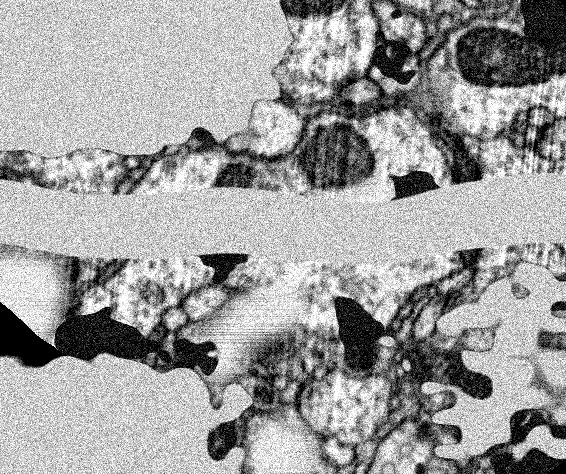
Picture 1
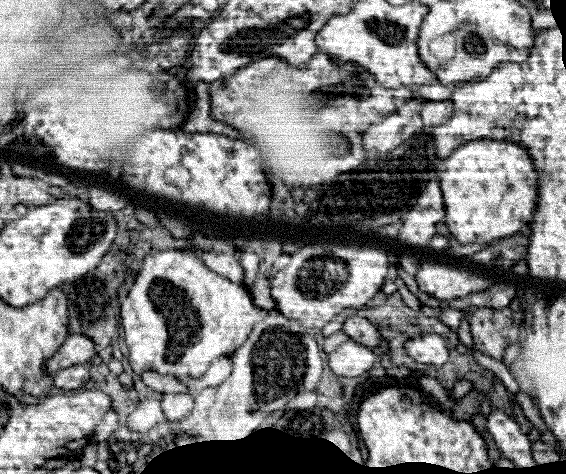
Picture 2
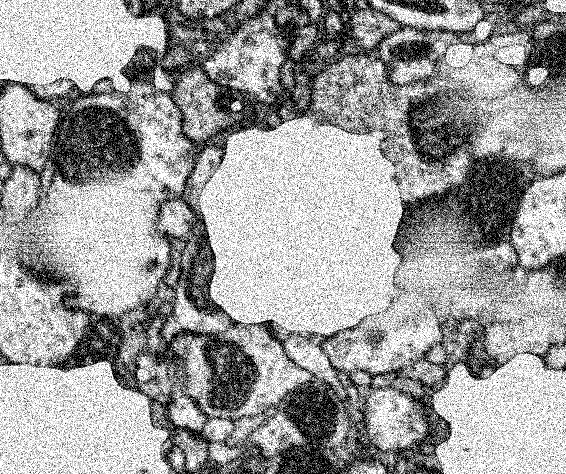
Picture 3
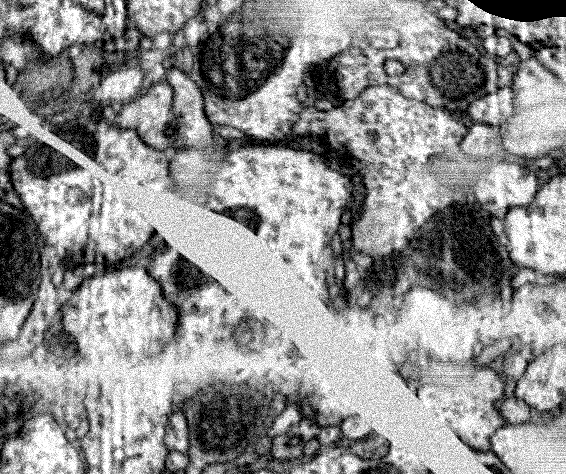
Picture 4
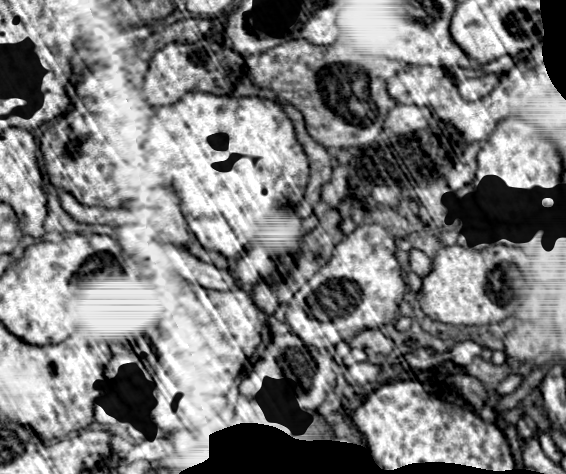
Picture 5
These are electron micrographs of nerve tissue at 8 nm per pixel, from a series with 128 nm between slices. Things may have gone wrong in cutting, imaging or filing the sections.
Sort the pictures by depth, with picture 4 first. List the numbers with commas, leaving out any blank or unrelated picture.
4, 1, 3, 2, 5

